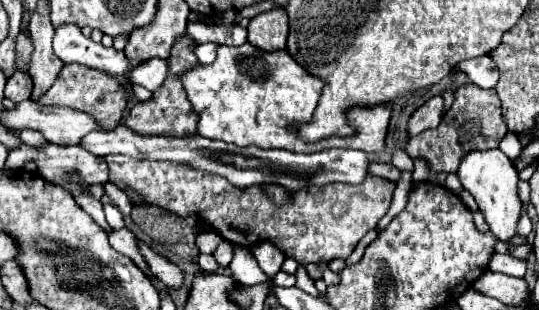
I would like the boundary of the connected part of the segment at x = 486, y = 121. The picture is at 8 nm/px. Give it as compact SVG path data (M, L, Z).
M474 83L460 85L454 91L454 103L450 111L444 115L442 123L436 129L420 133L408 141L410 157L424 157L430 163L430 181L434 181L434 173L456 173L456 165L460 157L472 149L494 149L508 133L502 117L500 117L500 99L494 89L480 89Z

